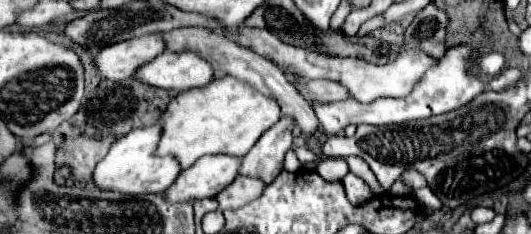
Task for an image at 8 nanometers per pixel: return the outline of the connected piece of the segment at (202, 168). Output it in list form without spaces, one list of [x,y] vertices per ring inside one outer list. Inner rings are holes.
[[[225,154],[199,158],[193,166],[181,170],[173,186],[169,186],[163,196],[169,204],[213,198],[235,180],[239,164],[241,158],[231,158]]]

